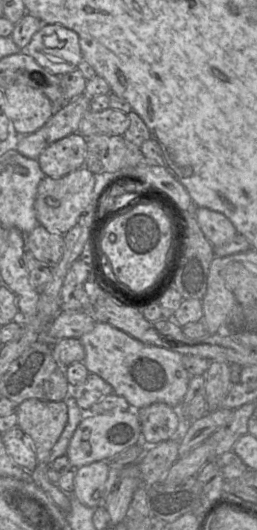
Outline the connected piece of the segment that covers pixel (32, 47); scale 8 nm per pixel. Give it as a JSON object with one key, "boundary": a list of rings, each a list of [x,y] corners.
{"boundary":[[[58,24],[43,25],[21,51],[54,75],[74,71],[82,59],[78,35]]]}

